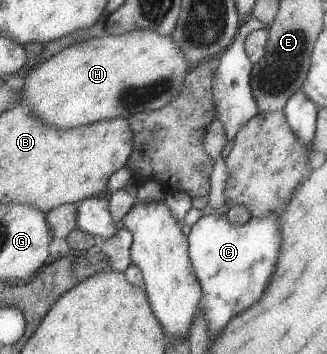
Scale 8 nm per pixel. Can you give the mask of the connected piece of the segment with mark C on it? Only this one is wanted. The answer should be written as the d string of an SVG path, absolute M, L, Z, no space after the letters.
M210 211L190 226L188 255L201 289L199 307L208 323L209 337L216 337L236 313L248 309L264 293L280 251L278 214L270 213L235 226L224 214Z

